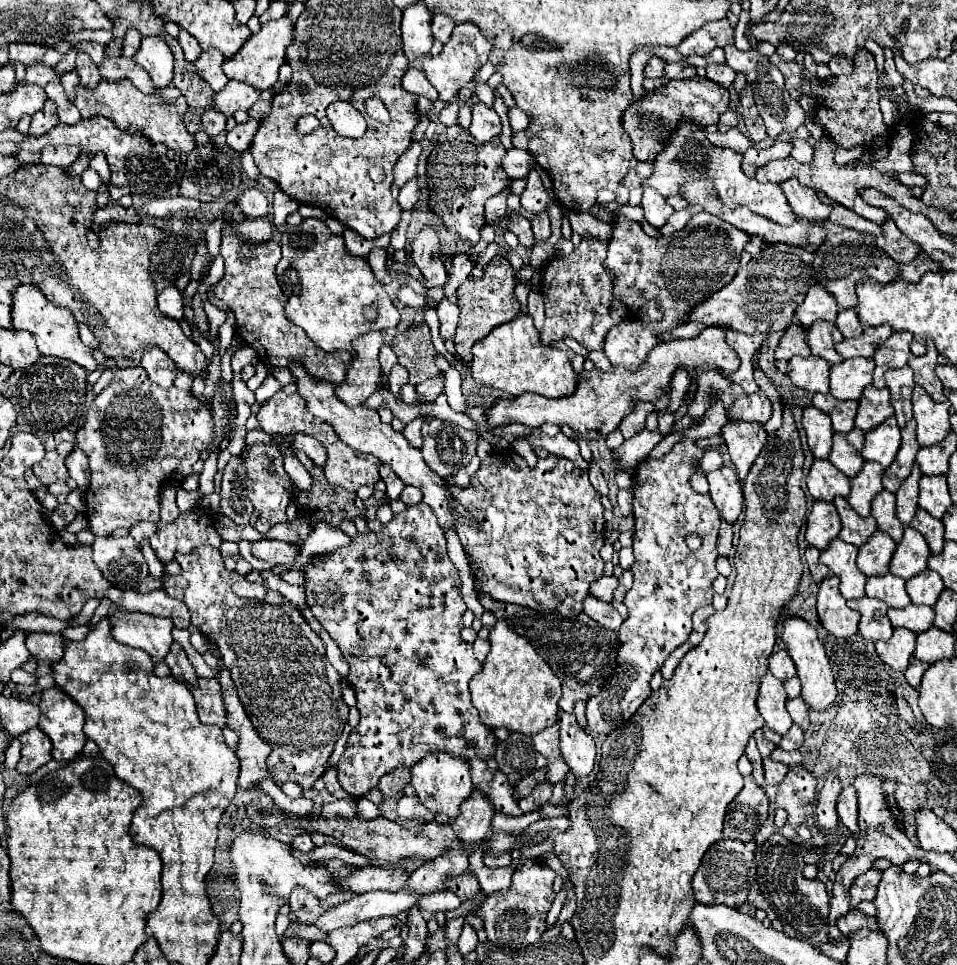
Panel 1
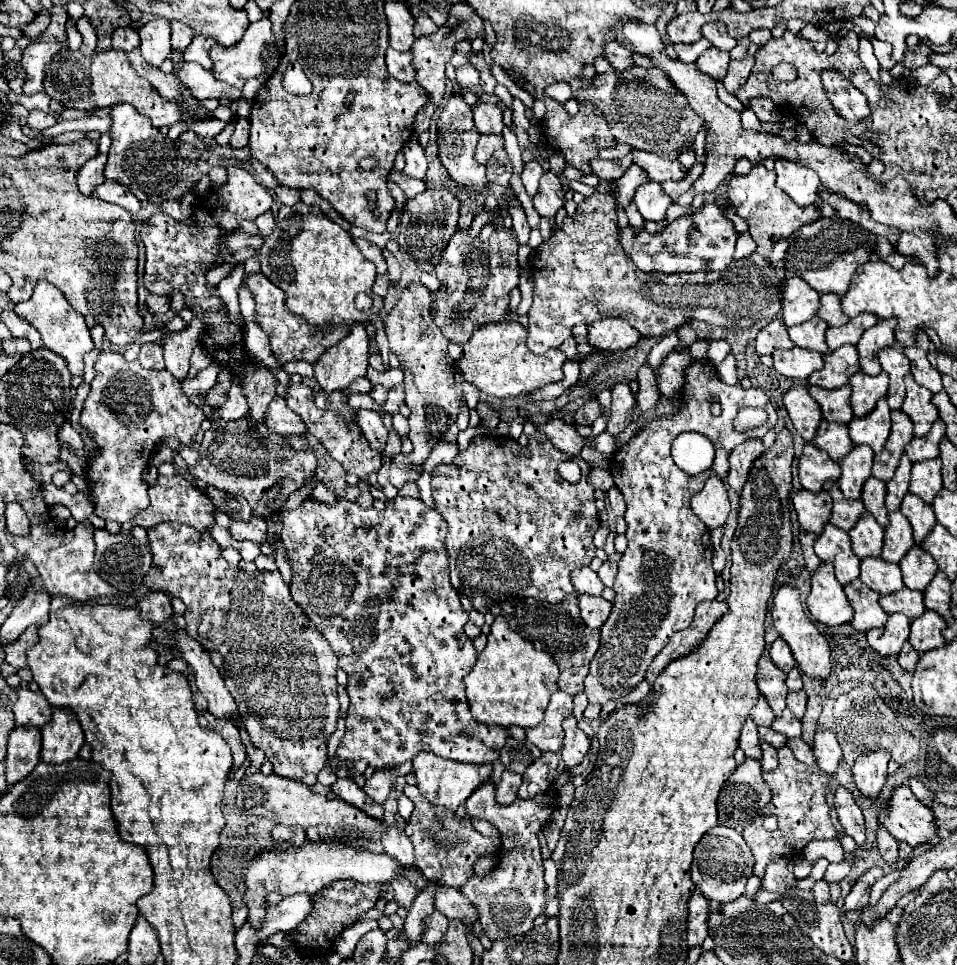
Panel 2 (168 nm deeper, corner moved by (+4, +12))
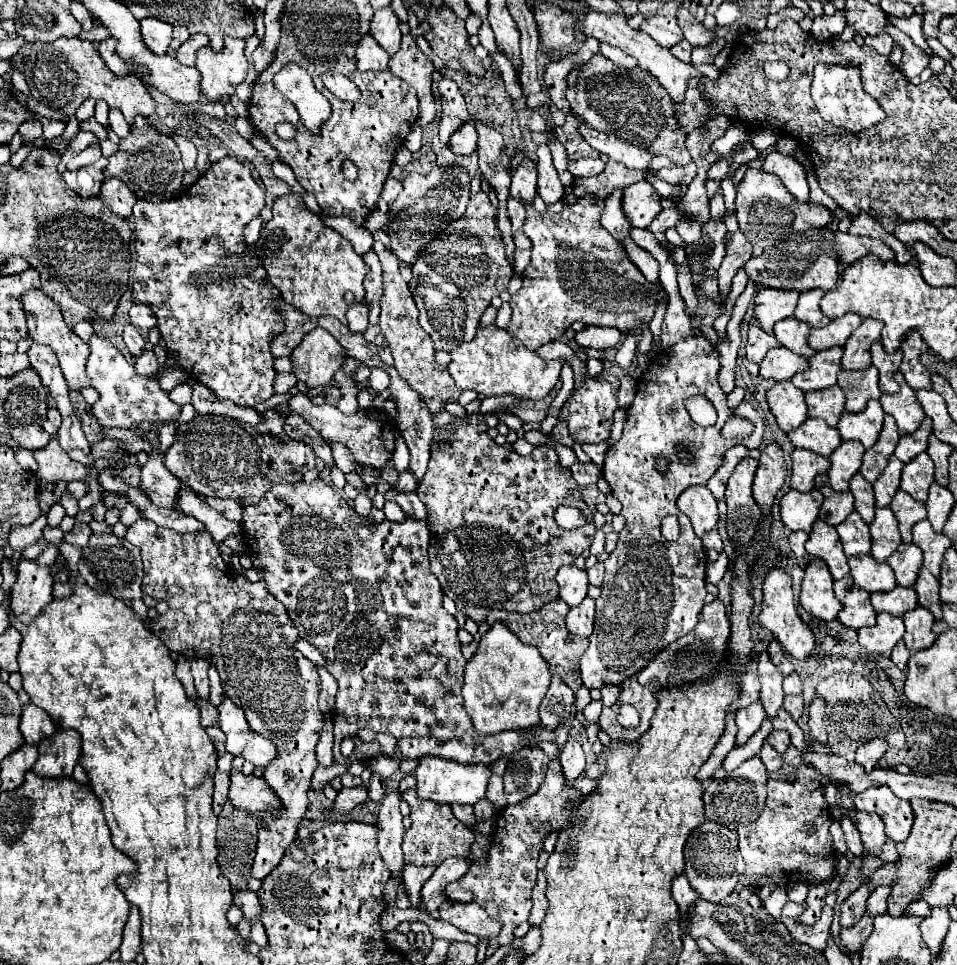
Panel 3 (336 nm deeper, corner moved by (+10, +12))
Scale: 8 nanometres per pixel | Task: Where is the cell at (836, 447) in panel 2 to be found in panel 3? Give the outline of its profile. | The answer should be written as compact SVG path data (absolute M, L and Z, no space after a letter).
M808 418L800 428L788 432L788 438L796 448L806 448L820 456L830 456L842 442L836 428L814 418Z

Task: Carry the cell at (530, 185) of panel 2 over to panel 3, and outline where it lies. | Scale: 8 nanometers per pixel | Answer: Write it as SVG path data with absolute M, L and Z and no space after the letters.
M524 160L512 170L510 196L514 196L520 202L532 204L536 196L536 162L534 160Z

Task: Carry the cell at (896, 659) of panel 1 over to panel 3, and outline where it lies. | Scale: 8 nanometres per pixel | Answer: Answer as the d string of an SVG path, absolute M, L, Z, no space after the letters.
M878 614L876 626L864 628L864 648L868 652L890 654L896 642L904 636L904 622L900 616Z

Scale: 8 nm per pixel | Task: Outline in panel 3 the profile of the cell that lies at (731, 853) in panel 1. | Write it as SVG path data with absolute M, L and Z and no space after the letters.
M704 820L698 828L692 830L684 846L684 858L686 858L684 868L686 878L690 880L698 896L708 902L720 902L722 898L732 894L744 870L744 860L738 850L738 834L722 824L716 824L714 820Z

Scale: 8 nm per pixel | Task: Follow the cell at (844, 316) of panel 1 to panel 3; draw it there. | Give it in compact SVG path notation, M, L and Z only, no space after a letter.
M814 288L810 292L802 292L800 300L798 300L798 306L796 306L796 312L794 312L794 318L810 324L814 328L826 326L830 320L820 310L820 298L822 296L824 296L824 292L820 288Z

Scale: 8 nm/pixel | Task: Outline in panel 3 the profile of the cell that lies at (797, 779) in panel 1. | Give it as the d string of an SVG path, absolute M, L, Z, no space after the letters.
M788 746L784 766L768 774L768 798L762 814L756 822L738 828L740 852L746 862L746 870L738 882L754 888L764 884L790 888L796 882L808 886L824 884L830 876L836 876L836 850L828 832L830 824L832 816L824 800L820 772L804 762L800 750Z

